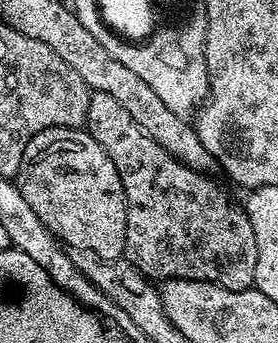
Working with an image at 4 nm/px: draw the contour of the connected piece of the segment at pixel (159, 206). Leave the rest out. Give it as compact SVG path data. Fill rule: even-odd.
M92 91L87 104L85 126L90 136L114 161L123 180L123 192L127 204L127 240L124 257L135 269L140 270L150 280L166 278L186 278L200 282L214 282L228 290L248 290L258 281L259 247L257 234L253 231L253 220L244 214L229 199L229 194L208 173L193 170L183 164L171 152L167 152L148 132L141 129L131 112L107 96L107 92Z

